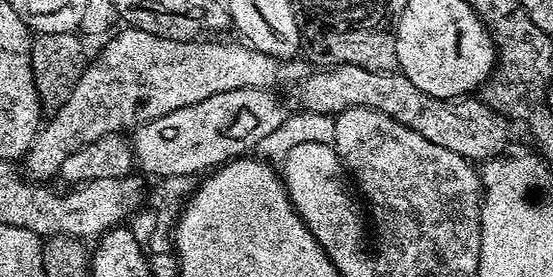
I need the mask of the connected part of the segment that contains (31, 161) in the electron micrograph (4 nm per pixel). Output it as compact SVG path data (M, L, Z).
M122 27L122 32L114 40L105 44L105 49L97 56L97 61L86 63L83 78L79 78L79 86L67 98L61 108L48 117L47 123L38 131L37 139L23 160L23 168L34 181L49 182L52 176L60 173L63 162L71 158L77 150L83 150L91 142L99 142L104 136L116 136L128 130L136 129L148 120L163 118L163 114L171 114L183 106L191 106L195 102L203 102L203 98L211 98L211 94L223 94L223 90L239 90L240 88L273 88L276 80L293 80L300 82L311 72L310 66L301 58L278 60L268 56L248 43L232 44L229 38L198 38L187 42L177 42L171 38L159 38L155 34L147 34L138 28Z

